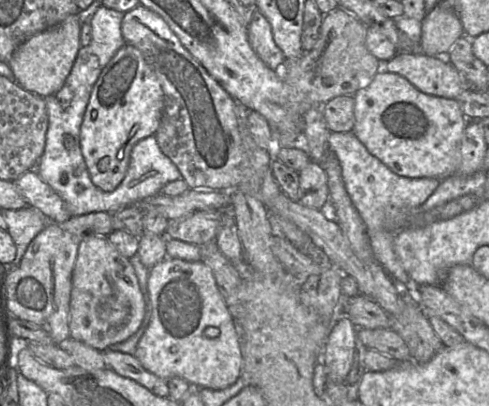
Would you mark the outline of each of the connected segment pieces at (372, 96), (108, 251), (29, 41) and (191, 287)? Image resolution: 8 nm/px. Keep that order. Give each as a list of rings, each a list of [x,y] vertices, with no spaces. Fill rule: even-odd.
[[[384,69],[353,98],[354,135],[395,174],[442,181],[457,173],[462,135],[468,121],[458,100],[424,94],[404,77]]]
[[[107,237],[80,239],[72,273],[69,337],[103,352],[132,336],[140,327],[144,314],[144,297],[129,259],[122,256]],[[103,303],[107,304],[107,309],[99,316],[98,307]]]
[[[71,14],[59,24],[34,34],[19,44],[7,63],[13,73],[13,79],[25,90],[41,97],[54,95],[65,84],[82,47],[80,28],[78,14]]]
[[[167,256],[149,270],[148,292],[152,316],[134,354],[142,366],[165,381],[180,377],[198,389],[223,390],[234,384],[242,373],[240,342],[234,320],[210,267],[201,260],[185,261]]]

